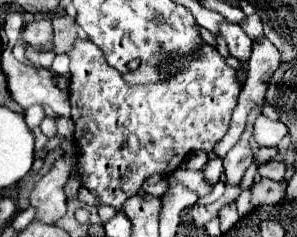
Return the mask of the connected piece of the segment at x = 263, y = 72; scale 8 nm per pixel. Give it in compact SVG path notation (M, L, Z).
M262 36L260 40L256 40L254 48L252 48L252 56L250 56L250 70L248 70L248 78L246 84L242 86L240 98L238 98L238 106L232 114L232 122L230 128L226 132L226 136L220 140L220 144L216 144L214 152L224 158L228 154L228 150L240 140L242 132L246 130L246 120L248 114L254 112L260 102L264 100L264 94L270 86L272 76L276 74L276 70L280 68L280 52L272 46L272 42Z

